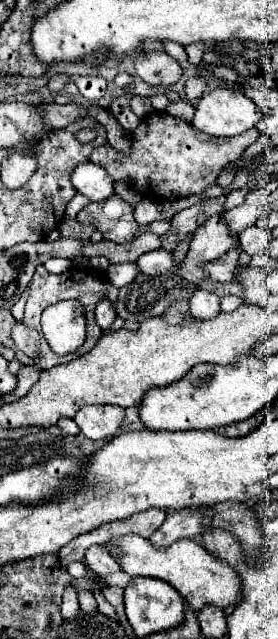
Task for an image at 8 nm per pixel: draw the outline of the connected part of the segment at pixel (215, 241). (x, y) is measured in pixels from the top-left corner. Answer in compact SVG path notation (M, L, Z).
M220 214L208 216L204 224L200 224L192 236L192 248L188 250L178 274L182 276L184 282L190 286L198 286L206 274L198 268L200 262L206 260L216 260L222 254L238 248L238 236L230 236L226 222L222 220Z

